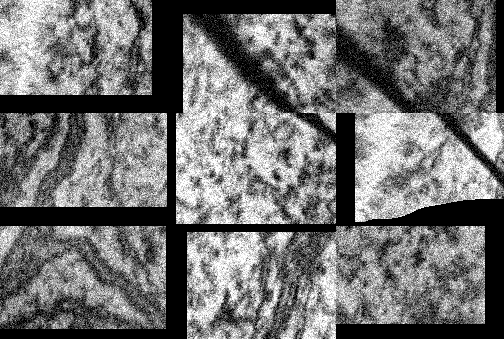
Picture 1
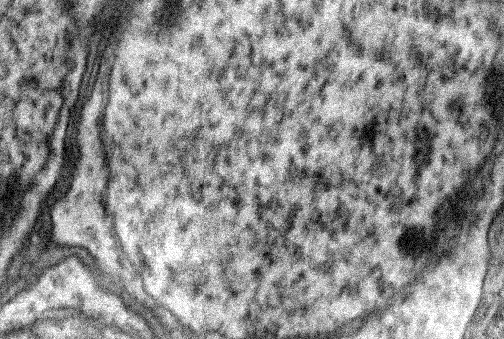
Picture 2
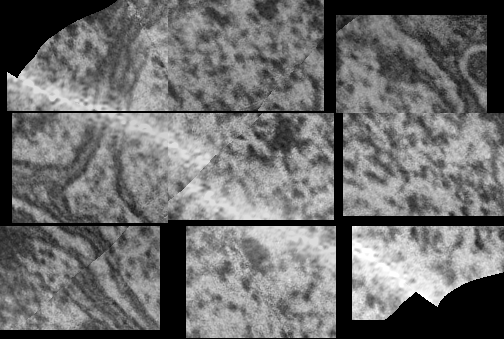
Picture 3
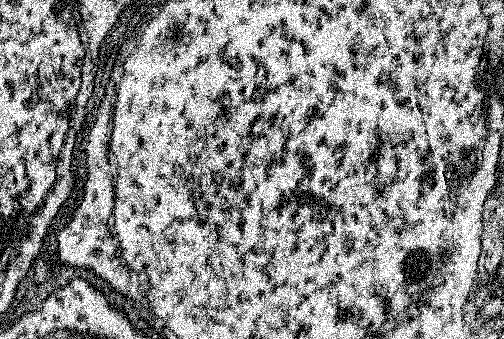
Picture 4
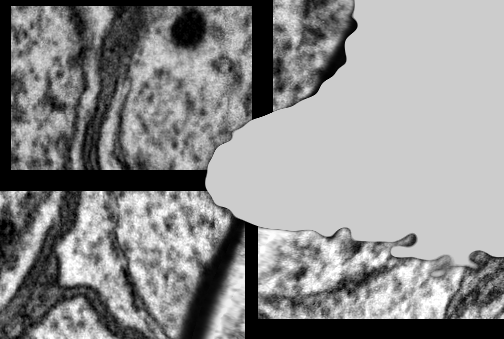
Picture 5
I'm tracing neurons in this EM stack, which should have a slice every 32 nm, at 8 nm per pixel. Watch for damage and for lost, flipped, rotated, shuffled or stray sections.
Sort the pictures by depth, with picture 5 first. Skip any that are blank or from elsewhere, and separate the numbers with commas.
5, 1, 2, 4, 3

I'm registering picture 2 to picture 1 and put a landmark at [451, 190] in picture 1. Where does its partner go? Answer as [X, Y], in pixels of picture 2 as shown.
[420, 328]

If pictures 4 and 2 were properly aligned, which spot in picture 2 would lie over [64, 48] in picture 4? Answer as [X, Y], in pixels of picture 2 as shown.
[59, 26]

